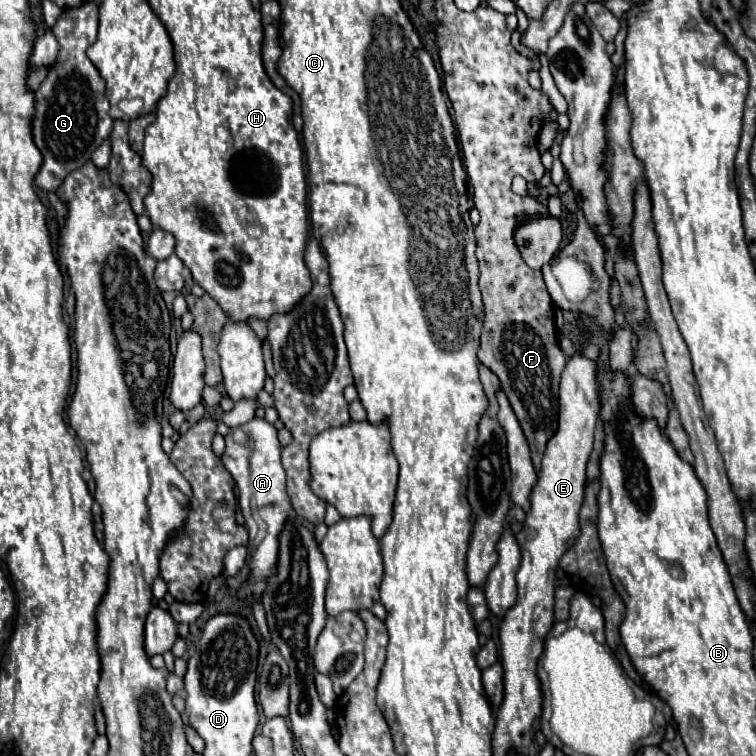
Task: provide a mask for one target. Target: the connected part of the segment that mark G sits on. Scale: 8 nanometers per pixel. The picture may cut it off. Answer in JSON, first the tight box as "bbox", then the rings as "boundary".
{"bbox":[32,2,112,192],"boundary":[[[86,2],[78,8],[66,8],[50,30],[60,44],[60,52],[34,94],[36,112],[32,118],[32,138],[36,148],[42,152],[42,166],[34,182],[38,188],[54,192],[62,180],[72,170],[82,168],[102,140],[110,136],[112,118],[108,116],[110,104],[104,94],[106,82],[86,56],[86,48],[96,40],[98,32],[96,4]]]}

